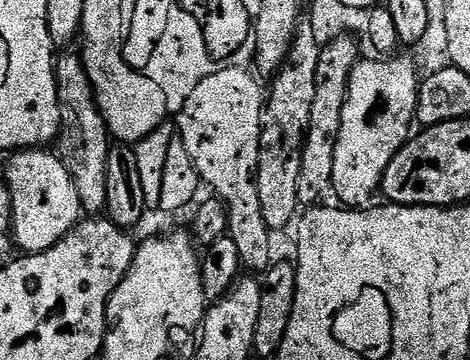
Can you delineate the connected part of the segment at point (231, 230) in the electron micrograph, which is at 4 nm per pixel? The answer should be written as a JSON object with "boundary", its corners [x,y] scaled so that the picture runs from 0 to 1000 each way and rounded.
{"boundary":[[[479,200],[474,208],[453,206],[453,217],[436,217],[379,311],[379,386],[394,394],[394,417],[402,417],[402,439],[411,439],[411,461],[423,478],[423,497],[453,517],[460,547],[474,558],[483,581],[483,639],[487,658],[504,683],[509,731],[519,747],[536,744],[549,761],[566,758],[581,731],[577,714],[579,636],[568,631],[555,597],[555,550],[547,550],[547,506],[543,475],[551,458],[551,386],[560,358],[560,303],[564,297],[562,236],[549,242],[517,200]]]}

